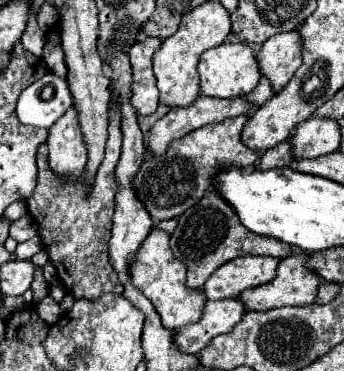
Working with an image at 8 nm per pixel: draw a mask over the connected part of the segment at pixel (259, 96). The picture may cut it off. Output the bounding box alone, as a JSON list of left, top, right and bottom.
[246,78,274,108]

